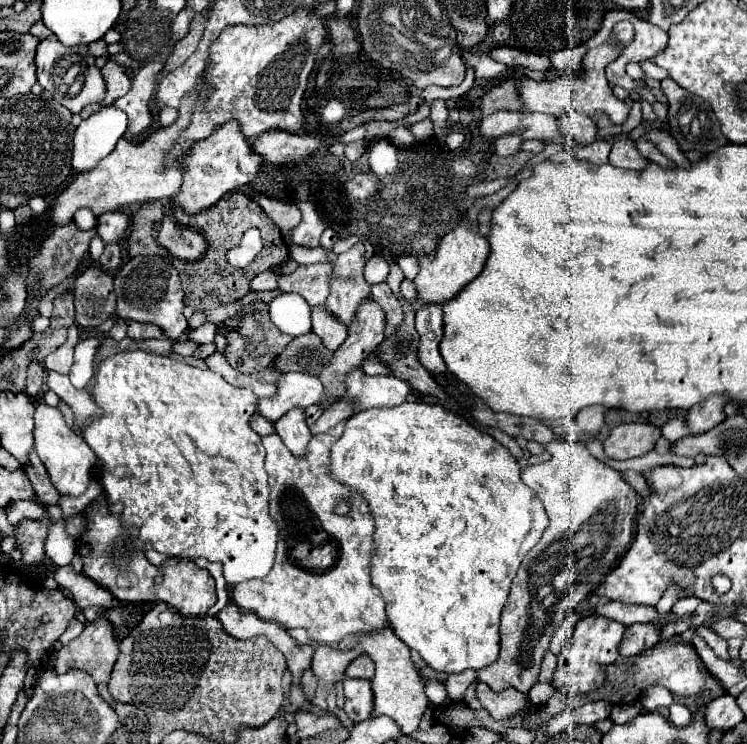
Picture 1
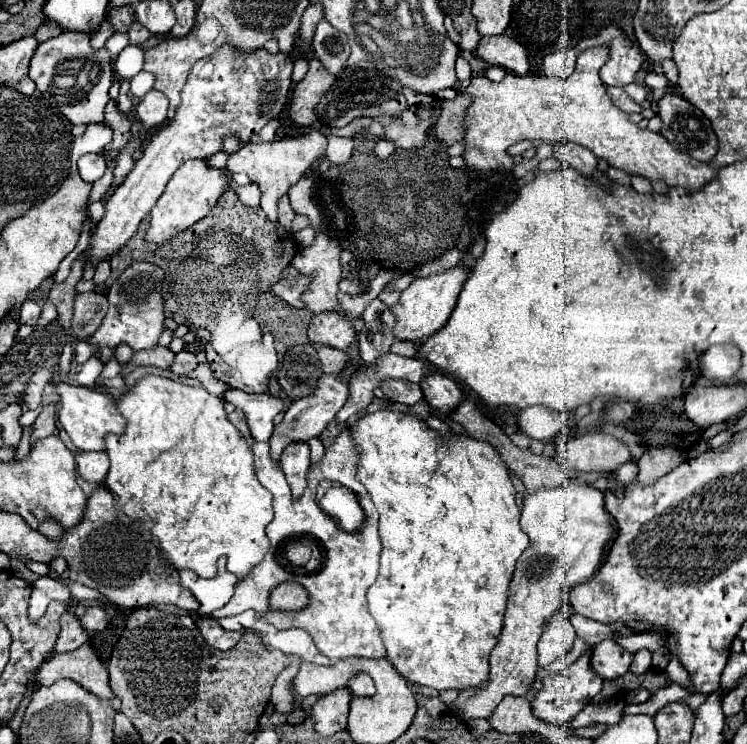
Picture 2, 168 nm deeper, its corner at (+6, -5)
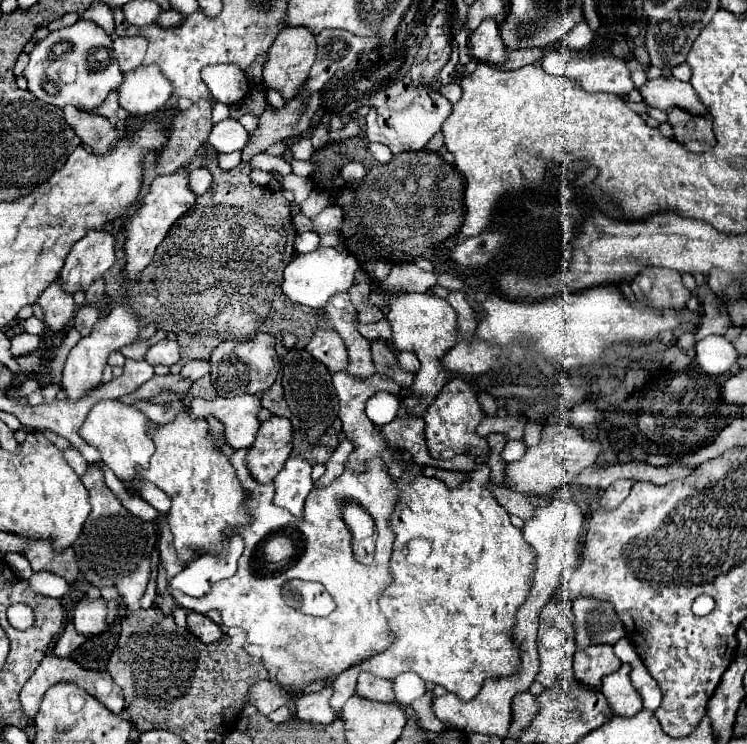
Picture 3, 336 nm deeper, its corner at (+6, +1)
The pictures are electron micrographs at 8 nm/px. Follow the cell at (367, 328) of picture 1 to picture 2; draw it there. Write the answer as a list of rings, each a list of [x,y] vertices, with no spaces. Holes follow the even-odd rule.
[[[353,342],[351,346],[351,366],[337,378],[337,376],[321,376],[319,380],[319,386],[315,390],[315,394],[307,396],[307,398],[301,398],[301,400],[295,400],[289,410],[285,412],[285,418],[279,426],[275,426],[273,430],[273,436],[269,438],[269,448],[271,448],[271,456],[273,460],[279,460],[281,458],[281,452],[285,446],[293,444],[293,442],[307,442],[309,438],[313,436],[319,436],[325,426],[333,420],[333,416],[343,408],[345,400],[349,398],[349,390],[347,390],[347,376],[353,374],[361,364],[361,358],[359,358],[359,348],[357,348],[357,342]]]

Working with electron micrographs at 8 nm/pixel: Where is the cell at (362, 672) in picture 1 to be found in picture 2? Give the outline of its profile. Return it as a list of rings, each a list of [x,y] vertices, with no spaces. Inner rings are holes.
[[[357,674],[357,676],[353,676],[353,680],[349,680],[349,690],[355,696],[373,696],[375,694],[375,684],[373,684],[371,676]]]

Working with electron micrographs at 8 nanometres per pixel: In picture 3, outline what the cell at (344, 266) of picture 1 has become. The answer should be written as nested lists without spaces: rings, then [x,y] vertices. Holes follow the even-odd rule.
[[[315,328],[307,350],[317,360],[321,360],[331,372],[343,370],[347,366],[347,346],[345,340],[337,334],[337,330]]]

